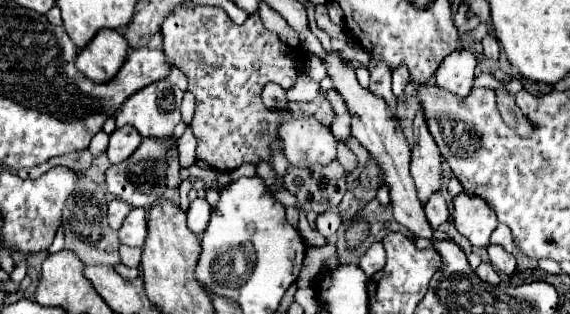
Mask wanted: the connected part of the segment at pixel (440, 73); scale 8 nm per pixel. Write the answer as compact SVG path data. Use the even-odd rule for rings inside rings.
M455 51L443 59L435 71L439 87L449 89L457 97L467 97L475 79L475 57L471 51Z

